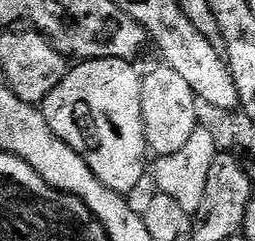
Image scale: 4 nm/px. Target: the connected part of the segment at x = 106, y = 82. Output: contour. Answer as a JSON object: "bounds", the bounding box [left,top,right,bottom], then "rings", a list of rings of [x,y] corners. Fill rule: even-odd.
{"bounds":[41,60,148,194],"rings":[[[107,60],[80,61],[72,66],[75,67],[64,73],[61,84],[41,103],[47,126],[89,164],[100,187],[127,194],[138,188],[143,178],[143,154],[148,153],[139,86]],[[109,144],[116,148],[114,152],[109,152]]]}

